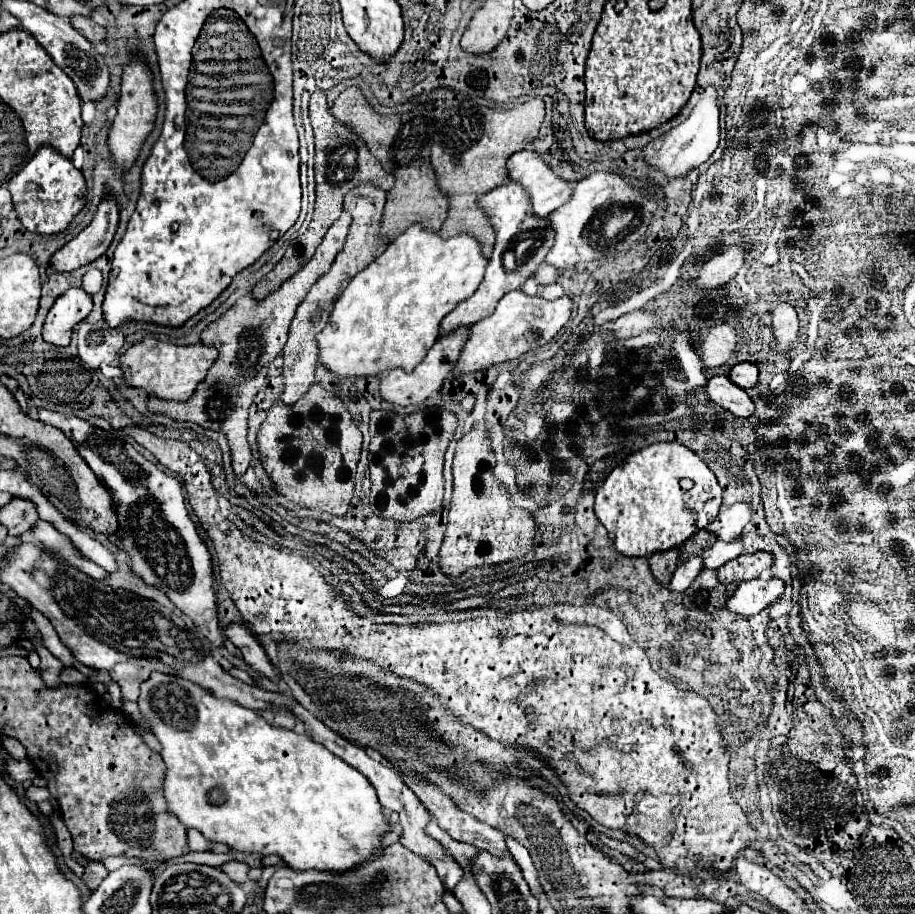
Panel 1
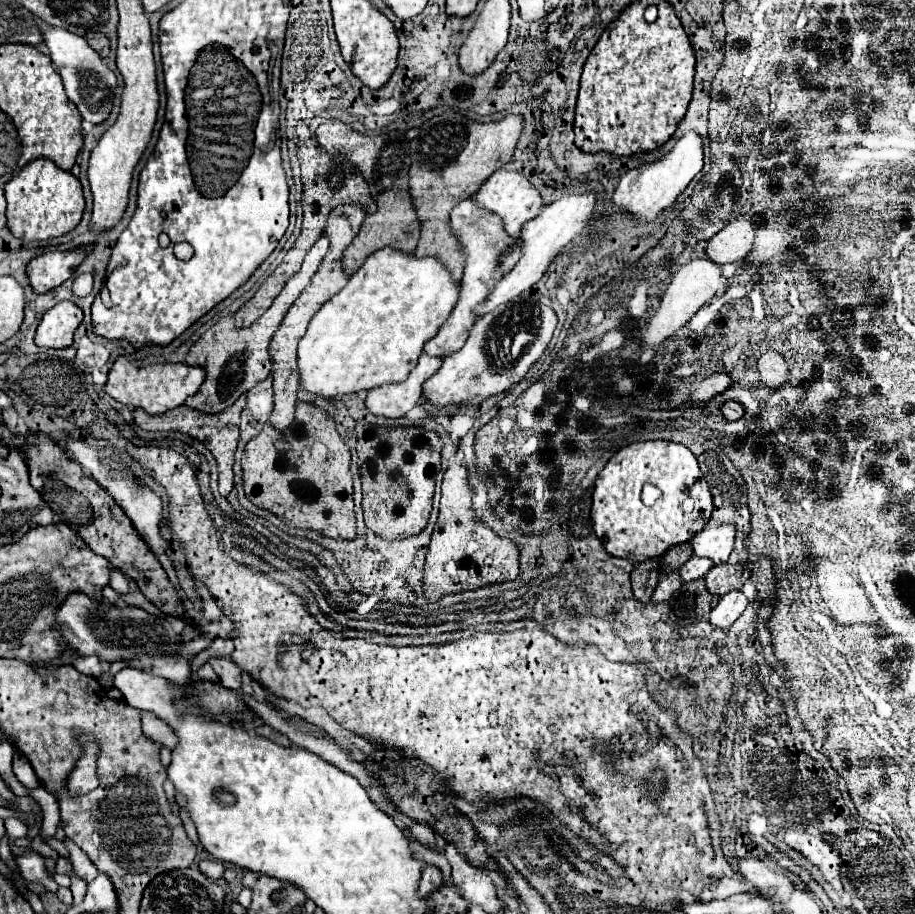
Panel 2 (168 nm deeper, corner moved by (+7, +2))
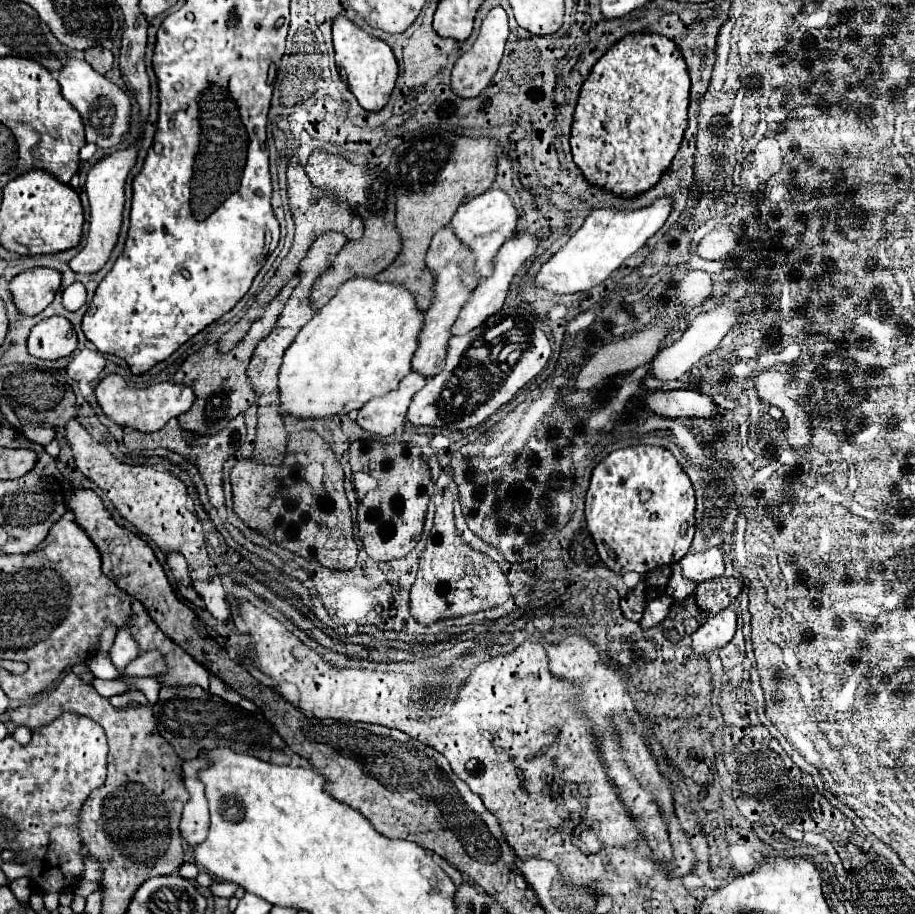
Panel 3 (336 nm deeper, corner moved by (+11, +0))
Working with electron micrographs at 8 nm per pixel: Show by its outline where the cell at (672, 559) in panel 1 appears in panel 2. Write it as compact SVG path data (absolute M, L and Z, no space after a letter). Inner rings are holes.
M651 558L647 562L641 562L631 572L631 588L637 602L649 602L651 594L659 582L659 562L657 558Z

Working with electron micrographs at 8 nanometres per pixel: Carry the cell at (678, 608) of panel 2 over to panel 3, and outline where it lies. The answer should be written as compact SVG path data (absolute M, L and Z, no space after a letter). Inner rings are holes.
M687 596L683 600L675 600L671 604L671 610L667 614L667 618L661 622L665 636L671 642L679 642L685 636L693 634L703 622L707 620L707 612L703 612L697 602L695 596Z

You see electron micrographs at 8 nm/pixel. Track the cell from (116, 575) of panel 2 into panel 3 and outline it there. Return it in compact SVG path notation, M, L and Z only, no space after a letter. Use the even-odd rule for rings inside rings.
M131 616L127 618L125 628L121 628L121 630L117 632L117 638L115 638L115 644L113 644L111 652L109 652L109 656L111 656L113 666L115 666L119 672L123 672L123 670L127 668L127 664L139 656L137 640L135 640L133 634L131 634Z

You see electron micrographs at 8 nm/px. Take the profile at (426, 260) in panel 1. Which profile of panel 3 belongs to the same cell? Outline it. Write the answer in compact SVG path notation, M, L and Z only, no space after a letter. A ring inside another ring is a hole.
M355 276L351 280L347 280L337 294L301 328L301 332L297 334L297 338L293 340L293 344L285 350L285 358L283 358L283 366L279 370L279 392L281 392L281 414L293 414L297 418L325 418L325 416L335 416L335 414L347 414L351 410L359 410L367 400L375 398L375 396L383 396L391 390L395 390L401 382L403 376L407 376L411 372L411 360L413 354L419 346L419 332L423 330L425 324L425 312L417 308L417 300L415 296L405 288L399 286L395 282L379 282L377 278L369 278L369 276Z

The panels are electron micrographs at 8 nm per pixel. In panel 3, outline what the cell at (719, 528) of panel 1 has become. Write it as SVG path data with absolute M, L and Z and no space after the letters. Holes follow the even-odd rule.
M707 548L703 552L689 552L679 560L679 566L683 568L683 576L693 582L705 582L715 576L723 576L725 562L723 562L723 550L721 548Z

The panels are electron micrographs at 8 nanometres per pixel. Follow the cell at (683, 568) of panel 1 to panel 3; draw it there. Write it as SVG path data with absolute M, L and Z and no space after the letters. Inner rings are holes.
M661 594L661 596L653 598L653 600L647 604L645 612L643 612L641 626L643 626L643 628L651 628L651 626L659 624L659 622L667 616L671 602L673 602L673 598L669 598L667 594Z

